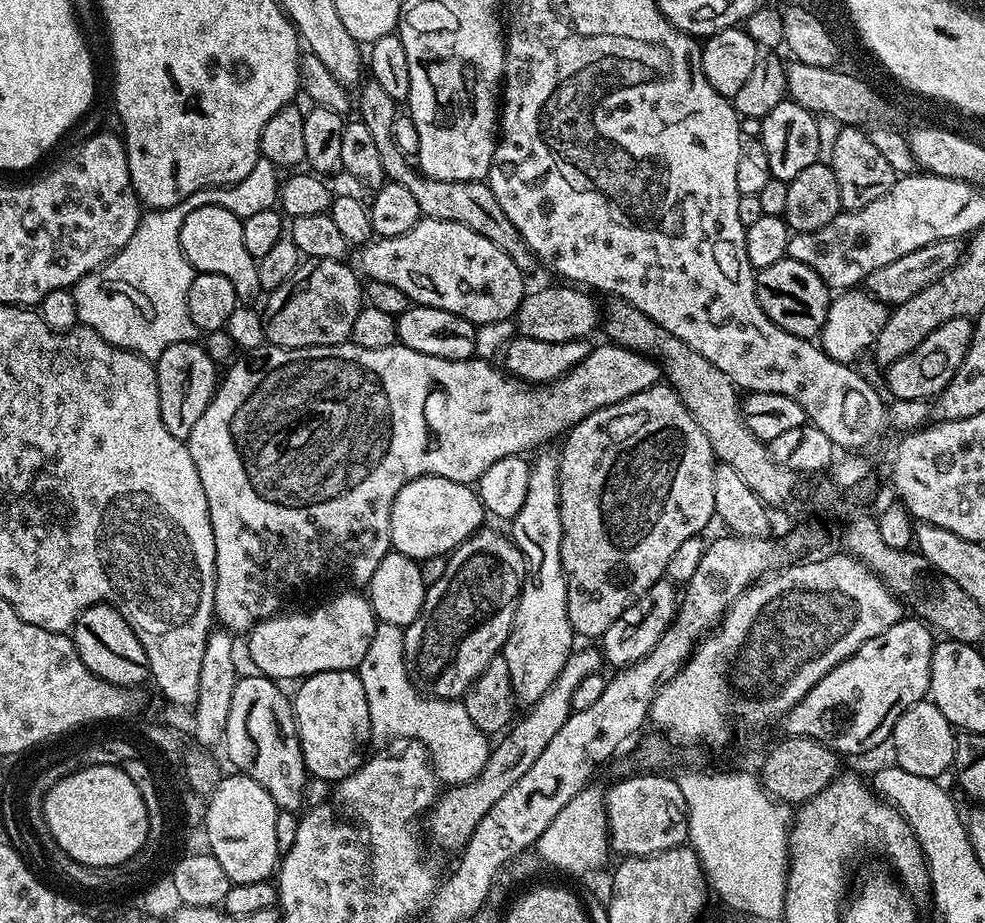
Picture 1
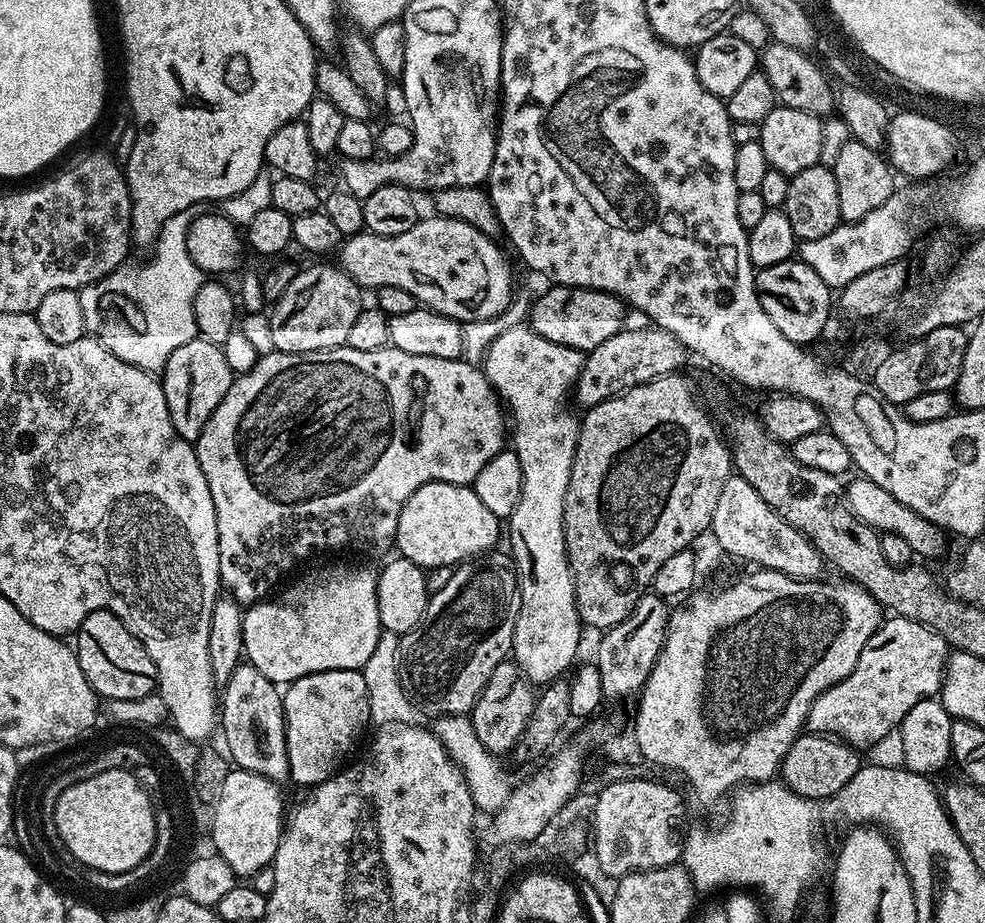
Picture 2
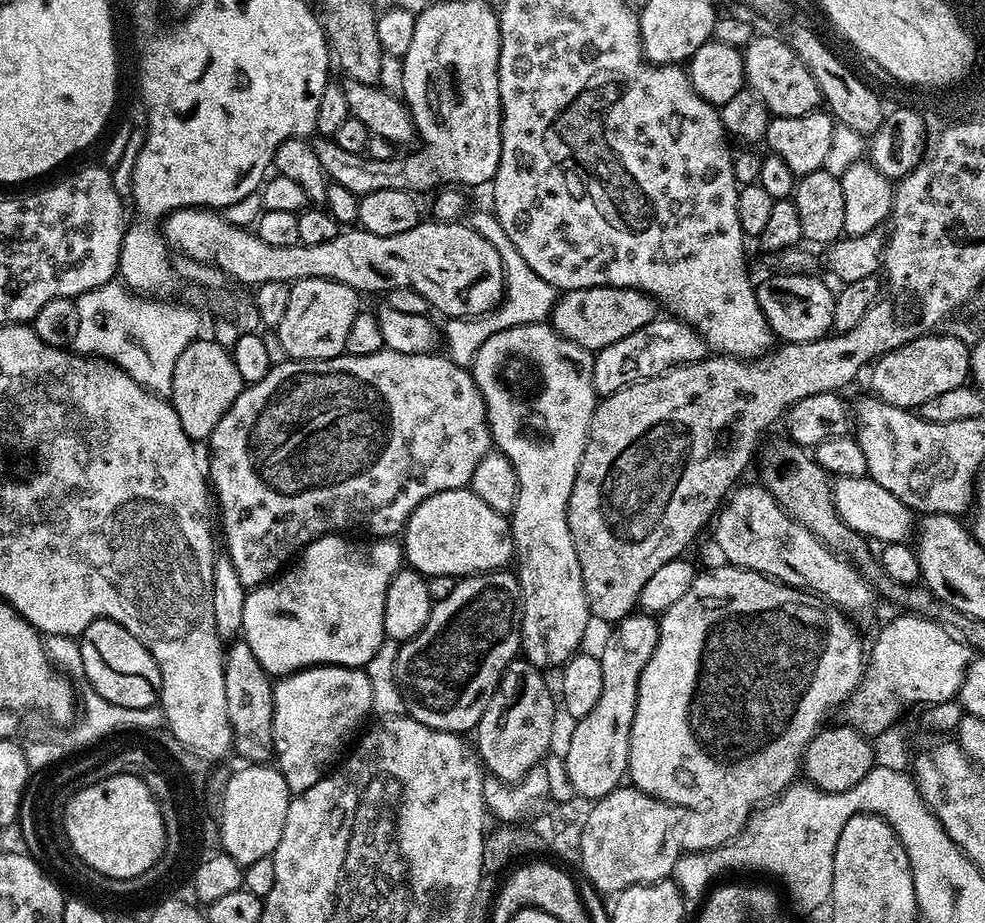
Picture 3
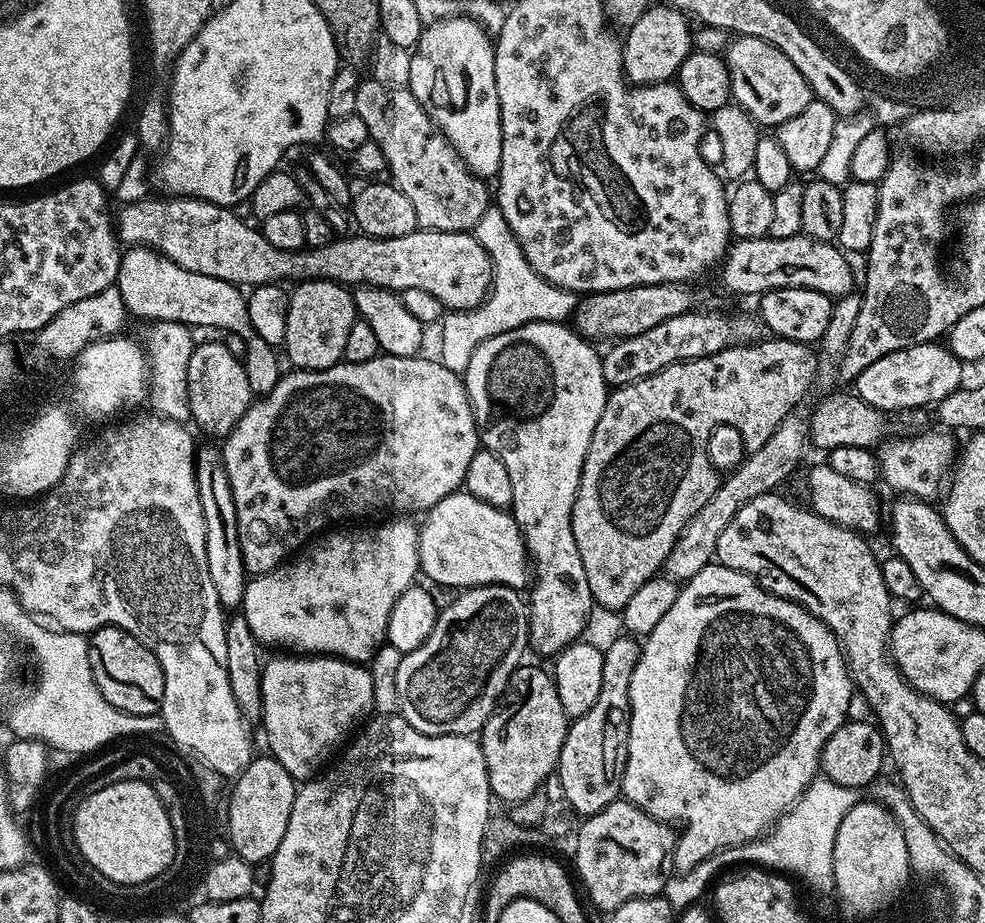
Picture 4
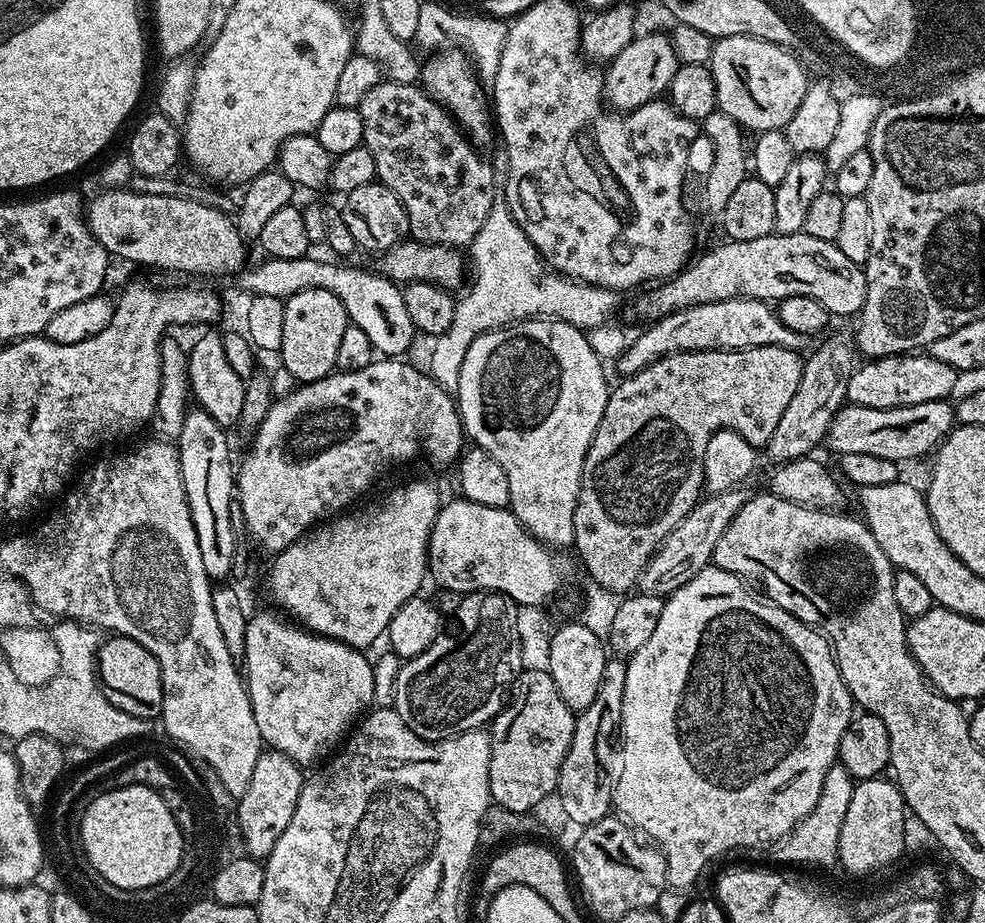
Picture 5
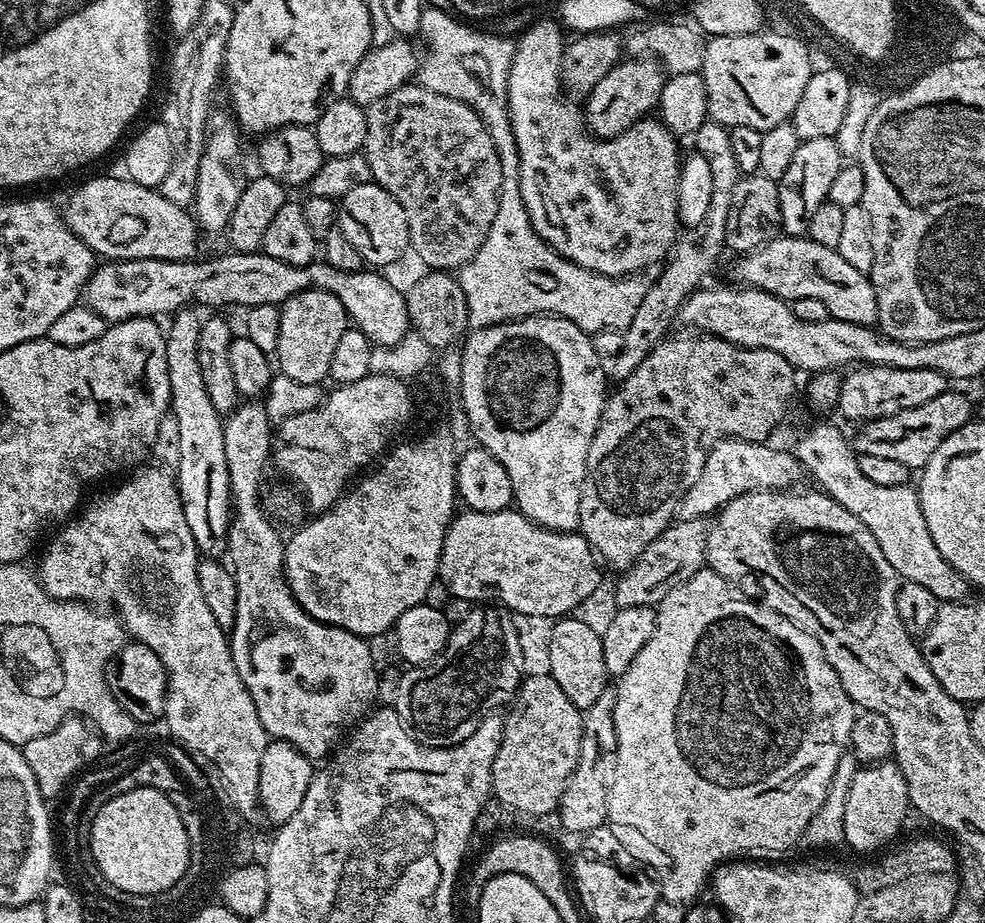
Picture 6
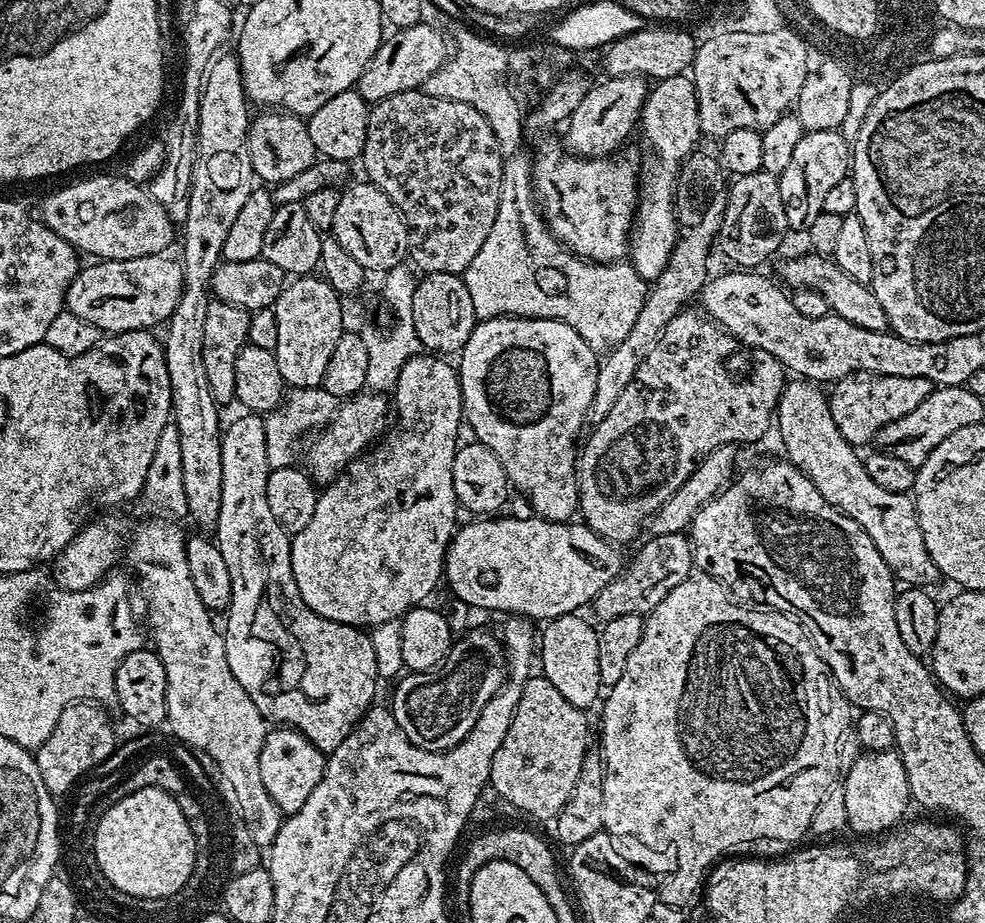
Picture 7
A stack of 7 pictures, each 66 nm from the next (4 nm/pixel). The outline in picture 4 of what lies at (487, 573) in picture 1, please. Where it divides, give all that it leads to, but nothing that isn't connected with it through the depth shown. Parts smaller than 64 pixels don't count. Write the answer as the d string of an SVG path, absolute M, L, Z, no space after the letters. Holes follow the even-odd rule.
M501 584L463 589L449 607L438 612L430 638L418 650L403 653L397 670L397 706L414 730L431 736L472 736L484 727L498 707L496 699L509 691L514 670L529 647L528 610L525 597L520 596L517 589Z

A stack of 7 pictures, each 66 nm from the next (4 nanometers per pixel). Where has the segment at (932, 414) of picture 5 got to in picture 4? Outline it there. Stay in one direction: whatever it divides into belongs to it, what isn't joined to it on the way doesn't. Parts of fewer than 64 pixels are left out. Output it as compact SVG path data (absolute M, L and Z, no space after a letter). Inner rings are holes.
M831 391L828 397L813 410L810 415L810 444L814 449L831 450L838 446L858 446L875 449L889 439L888 427L897 428L900 434L916 434L925 427L929 413L922 408L906 408L897 410L891 415L879 412L874 406L862 402L855 391ZM928 415L928 416L927 416ZM924 424L924 425L923 425Z

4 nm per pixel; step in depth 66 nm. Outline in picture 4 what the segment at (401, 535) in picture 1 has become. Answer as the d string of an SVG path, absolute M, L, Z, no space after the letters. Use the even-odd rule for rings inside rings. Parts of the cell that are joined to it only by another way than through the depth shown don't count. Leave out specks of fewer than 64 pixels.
M466 490L459 492L451 492L446 498L442 498L432 508L427 509L423 513L424 521L419 521L420 537L418 538L418 558L420 559L420 572L423 575L429 576L429 581L432 584L441 584L442 586L456 586L461 590L466 588L477 588L483 584L501 584L507 588L524 590L530 584L530 557L528 547L524 545L524 535L520 532L520 527L517 526L516 520L505 509L495 508L486 502L482 502L478 498L474 498Z

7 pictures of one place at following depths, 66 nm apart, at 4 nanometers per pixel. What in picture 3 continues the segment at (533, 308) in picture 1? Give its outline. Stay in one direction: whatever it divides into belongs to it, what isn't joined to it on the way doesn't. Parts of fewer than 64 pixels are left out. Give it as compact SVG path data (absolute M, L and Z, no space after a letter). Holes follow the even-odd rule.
M590 286L569 292L561 291L557 295L556 305L552 308L550 323L558 335L595 354L614 342L622 342L626 334L642 330L642 326L657 319L656 311L656 301L646 292L639 292L633 288Z

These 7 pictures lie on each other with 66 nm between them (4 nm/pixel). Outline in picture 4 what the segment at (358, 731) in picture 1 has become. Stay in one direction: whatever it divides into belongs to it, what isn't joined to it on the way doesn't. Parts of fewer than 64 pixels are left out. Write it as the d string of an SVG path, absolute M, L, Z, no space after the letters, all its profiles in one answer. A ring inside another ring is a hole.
M284 655L288 656L276 656L273 660L265 659L260 669L262 686L260 716L262 721L264 720L264 740L268 743L267 751L275 760L282 762L282 766L286 766L293 780L307 782L337 755L338 749L353 735L357 725L373 711L371 674L363 663L342 660L335 656Z

